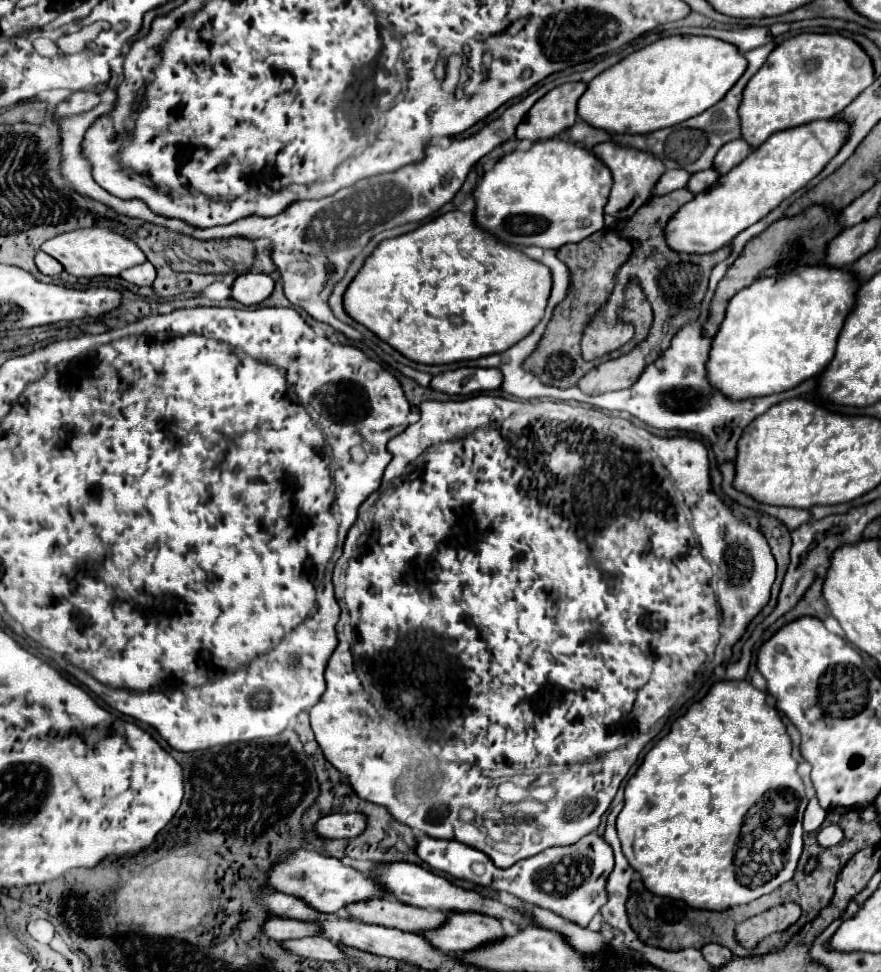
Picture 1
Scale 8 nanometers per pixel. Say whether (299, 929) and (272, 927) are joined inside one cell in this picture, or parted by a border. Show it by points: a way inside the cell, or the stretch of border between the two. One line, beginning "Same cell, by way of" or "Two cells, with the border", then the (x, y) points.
Same cell, by way of (285, 927)

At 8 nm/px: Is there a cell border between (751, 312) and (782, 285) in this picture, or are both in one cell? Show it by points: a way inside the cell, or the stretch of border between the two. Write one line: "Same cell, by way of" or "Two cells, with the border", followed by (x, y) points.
Same cell, by way of (775, 311)

